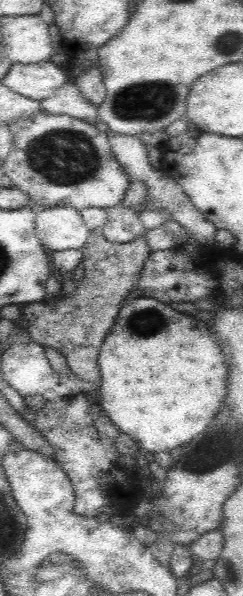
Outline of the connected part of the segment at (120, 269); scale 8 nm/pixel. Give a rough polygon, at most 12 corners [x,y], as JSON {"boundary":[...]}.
{"boundary":[[91,231],[72,294],[32,302],[23,334],[98,386],[97,356],[152,252]]}

